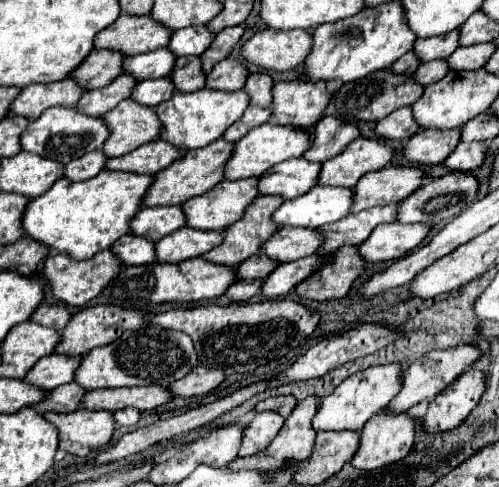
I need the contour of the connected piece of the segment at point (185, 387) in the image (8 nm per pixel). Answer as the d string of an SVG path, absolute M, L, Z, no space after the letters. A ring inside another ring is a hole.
M198 365L186 377L174 381L168 389L174 397L194 397L194 395L210 393L222 381L224 381L224 373L220 373L218 369L208 369Z

